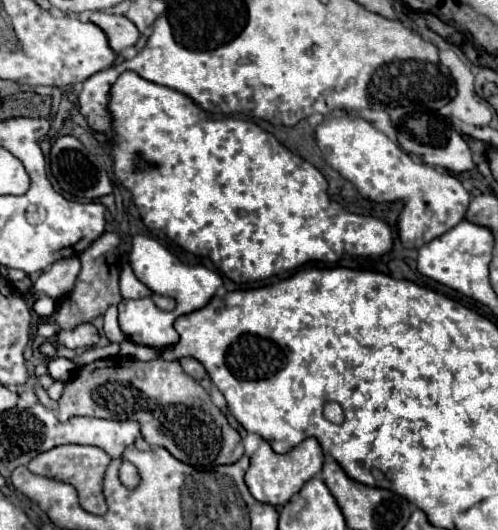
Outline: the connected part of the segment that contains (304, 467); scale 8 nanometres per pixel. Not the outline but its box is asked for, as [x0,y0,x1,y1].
[245,437,323,505]

